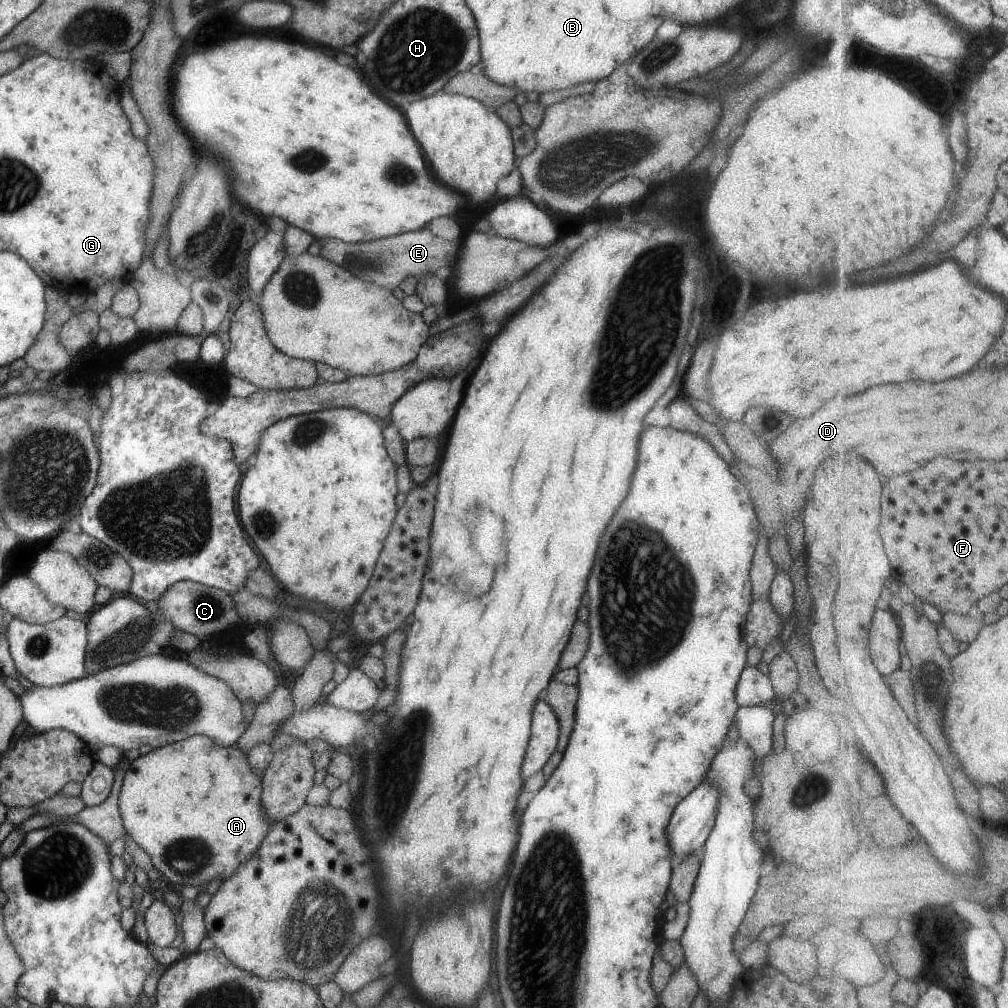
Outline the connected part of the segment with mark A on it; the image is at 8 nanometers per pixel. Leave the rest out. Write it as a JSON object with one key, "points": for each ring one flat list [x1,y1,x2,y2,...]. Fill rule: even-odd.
{"points":[[193,735,189,738,177,741,176,743,166,744,157,747,145,755,139,755,132,760,129,768,124,773,122,785,118,794,118,809,122,820,122,825,126,835,135,844,138,844,150,858,152,866,160,872,162,878,167,878,173,884,181,886,200,886,207,884,212,878,219,877,221,880,226,879,246,858,253,854,258,847,265,833,275,821,269,821,263,814,260,805,260,794,262,791,261,777,255,775,253,770,248,766,247,755,235,746,221,746,215,744,210,738,203,735]]}

